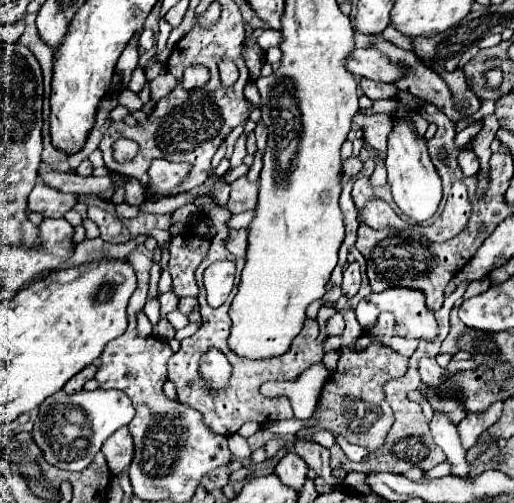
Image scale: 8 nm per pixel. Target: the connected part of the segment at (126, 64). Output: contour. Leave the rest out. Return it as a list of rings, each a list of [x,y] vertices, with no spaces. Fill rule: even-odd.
[[[127,45],[127,47],[125,47],[125,51],[121,53],[119,61],[117,61],[117,69],[121,71],[123,85],[127,85],[129,77],[131,77],[131,71],[135,69],[135,65],[137,65],[137,53],[135,53],[135,49],[133,49],[131,45]]]

